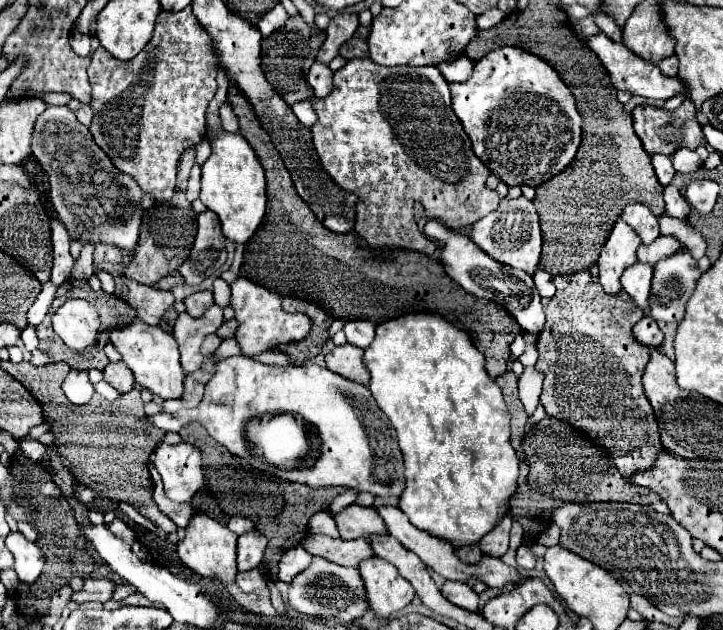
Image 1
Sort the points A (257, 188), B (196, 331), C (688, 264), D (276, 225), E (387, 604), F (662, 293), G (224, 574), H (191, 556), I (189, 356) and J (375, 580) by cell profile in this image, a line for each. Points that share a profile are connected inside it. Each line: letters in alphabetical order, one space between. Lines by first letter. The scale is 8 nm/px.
A
B I
C F
D
E J
G H

